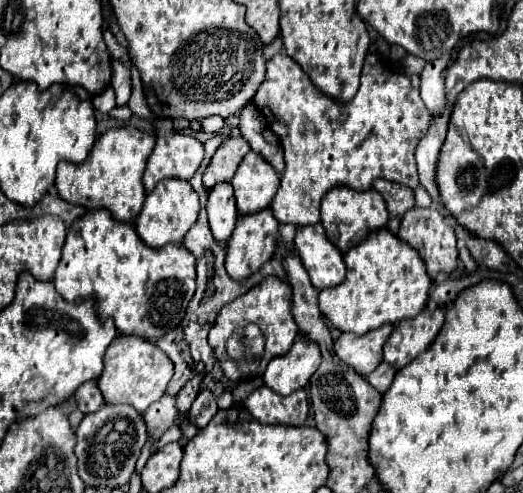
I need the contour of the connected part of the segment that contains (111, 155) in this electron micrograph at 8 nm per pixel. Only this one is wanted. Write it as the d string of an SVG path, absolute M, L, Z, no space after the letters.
M133 126L111 128L101 134L85 162L61 162L57 166L55 186L69 204L79 204L85 208L107 208L113 212L113 218L119 222L133 222L141 212L145 202L143 170L147 158L155 146L155 136L149 136Z

